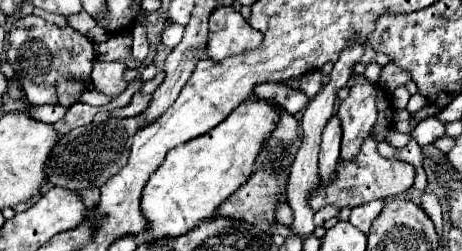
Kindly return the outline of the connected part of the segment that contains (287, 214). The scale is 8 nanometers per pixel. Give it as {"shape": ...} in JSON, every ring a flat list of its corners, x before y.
{"shape":[[281,202,281,204,277,206,277,220,279,220,281,224,285,224,285,226,289,226,289,224,293,222,293,210,289,208,287,202]]}

